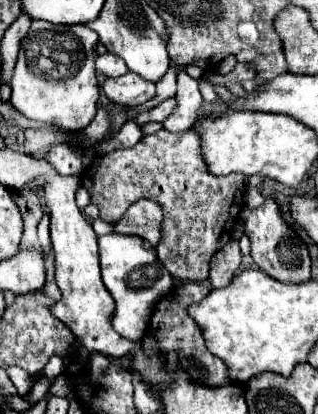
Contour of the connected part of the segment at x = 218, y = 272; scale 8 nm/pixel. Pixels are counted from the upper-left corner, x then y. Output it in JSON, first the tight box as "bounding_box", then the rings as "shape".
{"bounding_box":[209,240,241,288],"shape":[[[231,240],[227,242],[211,260],[211,272],[209,272],[209,282],[213,284],[213,288],[223,288],[231,282],[231,278],[235,276],[235,272],[241,266],[241,250],[239,250],[239,242]]]}

